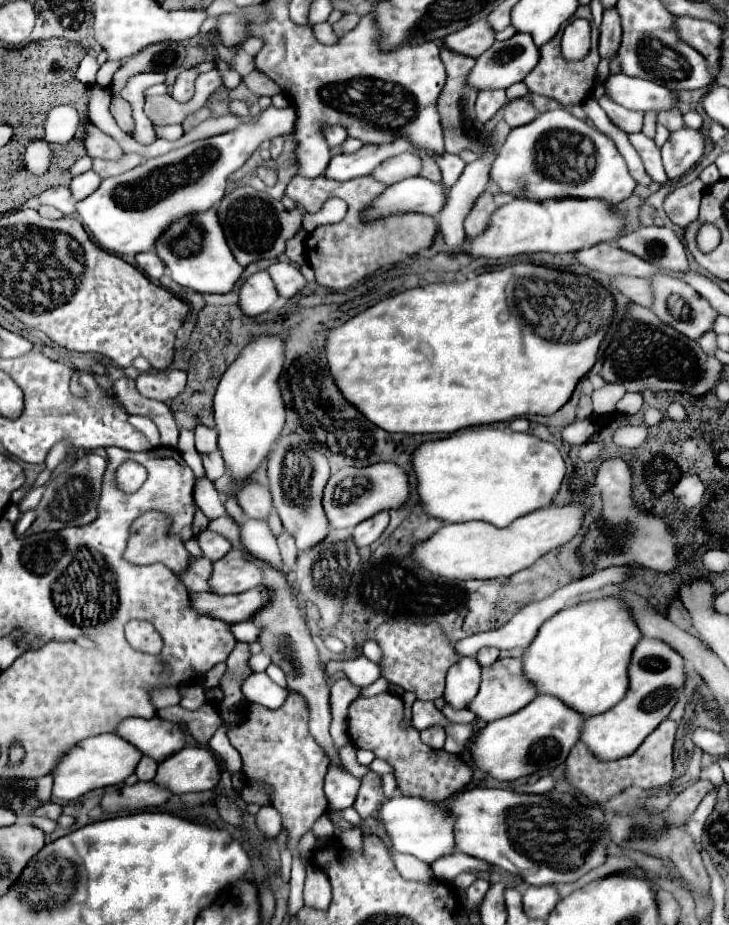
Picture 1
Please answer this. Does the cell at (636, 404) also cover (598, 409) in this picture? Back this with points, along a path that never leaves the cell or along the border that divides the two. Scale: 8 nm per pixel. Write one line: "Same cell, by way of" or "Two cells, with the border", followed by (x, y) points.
Two cells, with the border (616, 413), (617, 403), (623, 398), (626, 392)

